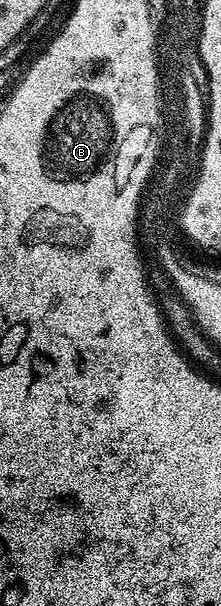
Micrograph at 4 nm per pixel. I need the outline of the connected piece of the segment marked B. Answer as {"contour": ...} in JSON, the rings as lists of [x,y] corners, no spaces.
{"contour":[[[73,92],[53,108],[53,116],[49,116],[45,132],[41,132],[41,172],[45,172],[45,180],[53,180],[53,184],[85,184],[97,172],[105,172],[105,164],[113,164],[113,156],[117,156],[117,124],[113,124],[113,108],[109,108],[105,96],[109,92]]]}

